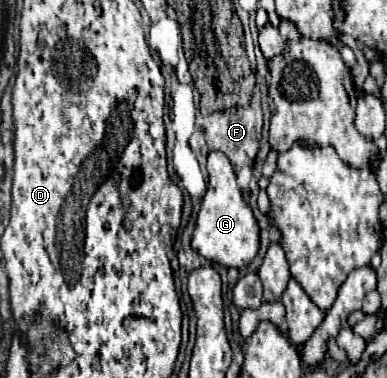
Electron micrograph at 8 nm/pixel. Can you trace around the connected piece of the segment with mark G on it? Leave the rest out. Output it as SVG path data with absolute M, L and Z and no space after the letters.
M212 151L208 155L208 189L200 203L200 213L196 219L196 229L192 237L192 247L206 259L220 263L224 267L244 269L258 253L260 247L260 227L250 209L244 201L244 195L236 183L236 173L230 165L230 159L220 153Z

